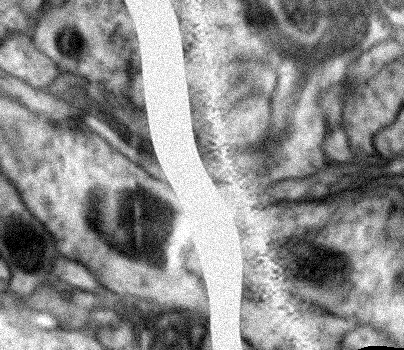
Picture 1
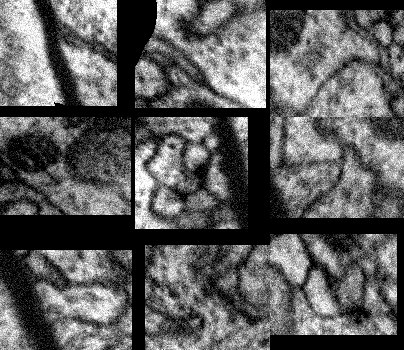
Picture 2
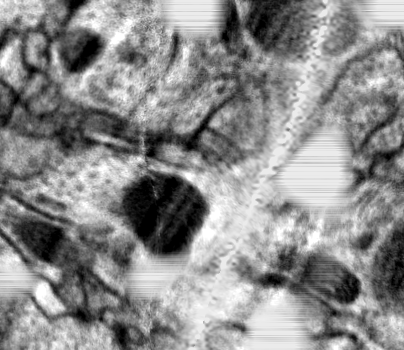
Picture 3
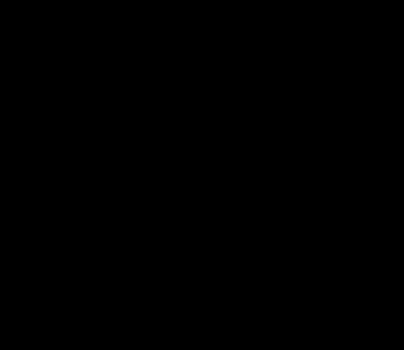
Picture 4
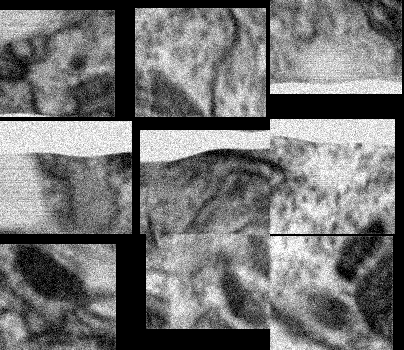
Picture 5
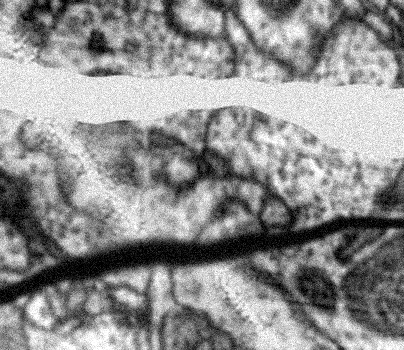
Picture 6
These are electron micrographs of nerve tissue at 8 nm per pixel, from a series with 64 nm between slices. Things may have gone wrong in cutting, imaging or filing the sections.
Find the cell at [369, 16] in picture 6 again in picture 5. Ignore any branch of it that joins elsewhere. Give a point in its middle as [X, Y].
[380, 16]

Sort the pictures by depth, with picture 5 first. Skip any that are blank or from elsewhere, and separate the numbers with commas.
5, 6, 2, 3, 1

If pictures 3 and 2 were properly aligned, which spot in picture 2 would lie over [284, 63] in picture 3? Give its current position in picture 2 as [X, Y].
[275, 66]

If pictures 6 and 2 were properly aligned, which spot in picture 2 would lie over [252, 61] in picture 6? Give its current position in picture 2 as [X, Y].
[357, 168]

